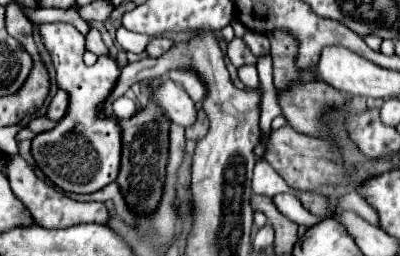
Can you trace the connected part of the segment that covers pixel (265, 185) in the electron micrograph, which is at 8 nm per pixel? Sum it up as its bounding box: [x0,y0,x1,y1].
[252,161,290,197]

